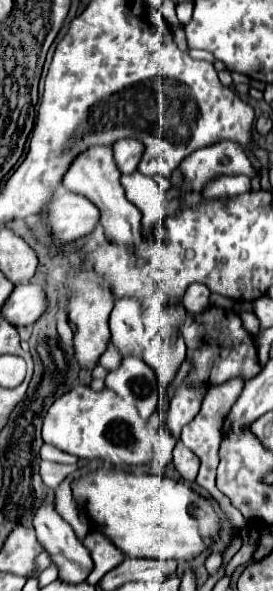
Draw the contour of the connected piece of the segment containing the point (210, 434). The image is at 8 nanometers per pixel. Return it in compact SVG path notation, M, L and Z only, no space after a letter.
M232 377L230 381L222 383L222 385L214 385L206 391L204 399L202 399L202 407L200 407L200 413L194 417L194 421L190 421L184 429L182 429L182 443L200 457L202 465L200 465L200 473L196 477L196 483L202 485L204 489L208 489L222 505L222 509L226 511L226 515L234 521L234 523L244 523L244 517L230 505L230 501L216 489L214 481L216 481L216 465L218 465L218 447L220 447L220 425L222 425L222 413L228 413L228 409L236 403L238 395L242 393L244 389L244 379L242 377Z

